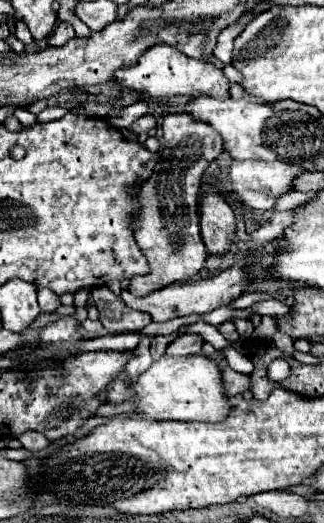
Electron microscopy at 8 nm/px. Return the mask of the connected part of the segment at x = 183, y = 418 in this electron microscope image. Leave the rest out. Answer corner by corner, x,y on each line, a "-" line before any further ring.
168,356
152,362
152,366
142,372
134,382
128,380
126,370
122,370
108,386
106,392
98,394
102,404
122,404
132,402
136,416
146,416
152,420
180,420
180,422
218,422
228,414
228,398
222,390
220,368
212,358
206,356

